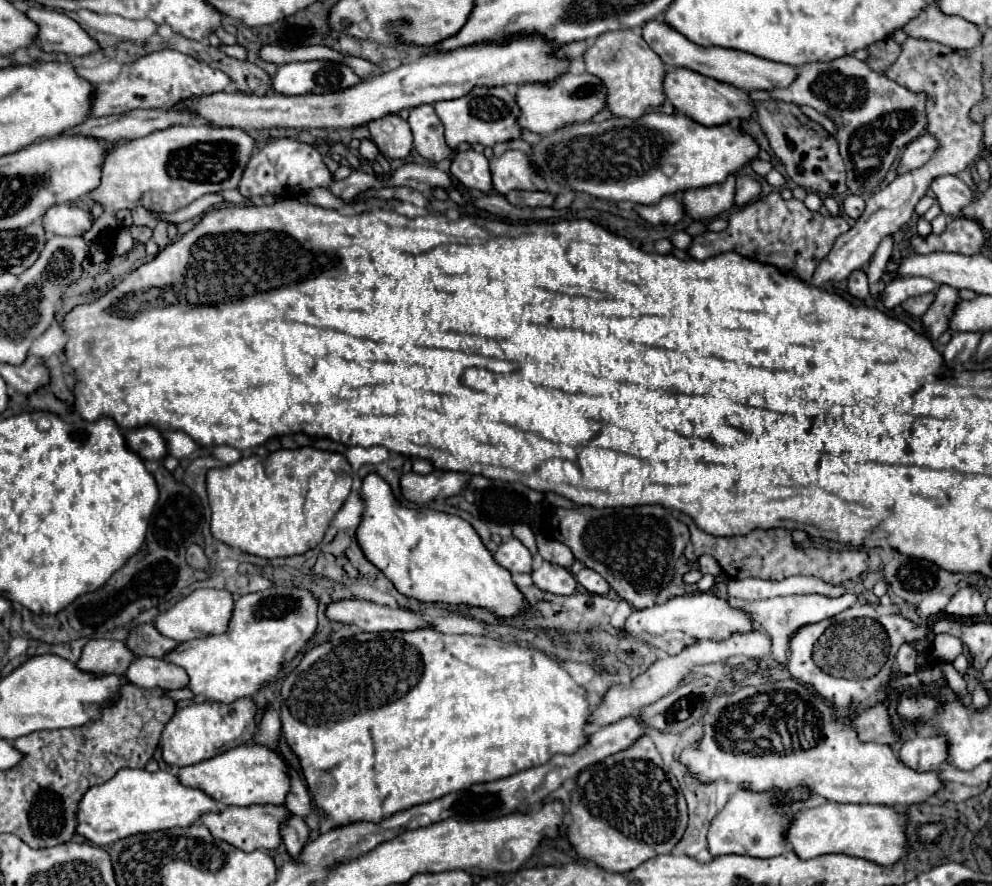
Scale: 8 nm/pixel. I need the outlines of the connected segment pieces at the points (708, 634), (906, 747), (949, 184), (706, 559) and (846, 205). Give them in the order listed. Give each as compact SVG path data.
M695 593L695 595L683 595L673 597L663 605L653 605L641 611L633 611L631 617L625 623L623 633L633 635L635 639L643 643L651 643L669 655L677 655L697 639L709 639L709 641L725 641L733 633L751 633L755 631L753 619L747 611L731 605L727 599L721 599L713 593Z
M917 735L903 743L899 759L917 771L937 769L947 761L949 739L945 735Z
M941 175L933 179L931 191L935 193L941 211L949 217L957 217L961 209L973 199L973 191L955 175Z
M703 555L703 557L699 557L699 561L697 561L697 565L699 565L699 571L703 573L703 575L717 575L717 573L721 573L721 567L719 567L719 563L711 557L711 555Z
M847 195L843 201L843 211L845 215L849 215L851 219L857 219L865 209L865 201L859 195Z

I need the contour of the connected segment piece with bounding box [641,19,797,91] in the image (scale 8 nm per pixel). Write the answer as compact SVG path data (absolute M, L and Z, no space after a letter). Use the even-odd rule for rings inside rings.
M651 19L649 23L645 23L641 27L641 37L661 57L661 61L665 63L667 69L687 67L691 71L705 75L705 77L735 85L735 87L745 89L745 91L751 91L751 89L769 91L769 87L787 87L797 75L795 67L789 67L783 63L773 63L769 59L761 59L761 57L751 55L751 53L743 53L737 49L725 49L725 47L697 45L697 43L689 41L685 35L681 35L679 31L675 31L671 25L667 25L663 19Z

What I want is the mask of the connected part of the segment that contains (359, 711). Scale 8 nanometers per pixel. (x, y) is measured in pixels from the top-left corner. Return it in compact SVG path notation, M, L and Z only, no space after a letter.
M429 627L415 631L381 631L381 633L359 633L355 639L343 639L333 643L323 643L307 651L301 663L291 669L291 673L283 679L281 687L281 719L283 719L283 735L291 747L291 751L299 757L301 771L305 775L309 793L313 803L321 809L321 813L335 821L335 827L343 827L345 823L371 821L381 823L389 815L397 811L405 811L415 807L417 803L429 803L433 799L441 799L441 795L449 795L453 791L463 791L473 783L487 783L493 779L503 779L515 775L517 771L547 763L555 753L573 753L577 747L585 743L583 727L591 707L585 699L585 689L577 685L565 669L559 667L557 661L547 657L537 649L519 647L515 643L501 643L495 639L479 637L479 635L445 635L437 633Z

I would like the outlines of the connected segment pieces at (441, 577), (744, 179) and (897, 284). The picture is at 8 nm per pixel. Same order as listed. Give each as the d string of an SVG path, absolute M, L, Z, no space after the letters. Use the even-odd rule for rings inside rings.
M375 473L363 479L361 495L365 513L357 529L357 541L365 557L385 573L399 593L423 603L439 601L447 605L485 607L497 619L517 617L529 611L529 601L513 583L511 573L495 563L465 519L427 507L401 507L391 487Z
M747 175L737 177L737 185L735 185L735 205L737 207L743 207L743 205L751 203L759 195L759 191L761 191L761 185L755 179L751 179Z
M895 277L885 285L883 305L887 309L893 309L913 295L923 295L923 293L929 293L935 289L937 289L937 283L933 283L931 279L925 279L925 277Z

